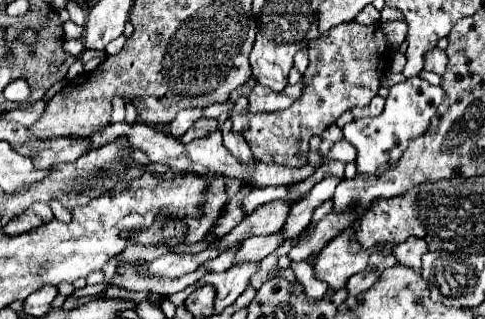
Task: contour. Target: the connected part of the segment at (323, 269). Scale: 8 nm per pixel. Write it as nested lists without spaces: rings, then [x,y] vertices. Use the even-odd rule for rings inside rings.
[[[345,229],[341,235],[331,239],[321,253],[315,257],[313,271],[315,277],[325,281],[333,289],[341,289],[347,285],[347,279],[365,269],[369,255],[375,249],[383,249],[387,253],[393,251],[393,245],[375,245],[373,249],[365,251],[357,241],[351,241],[351,229]]]

